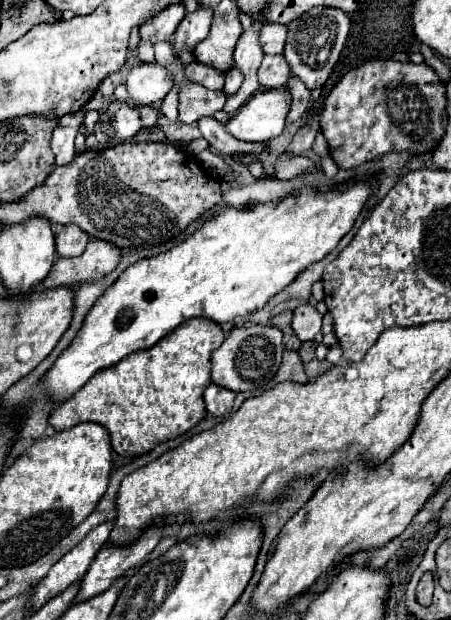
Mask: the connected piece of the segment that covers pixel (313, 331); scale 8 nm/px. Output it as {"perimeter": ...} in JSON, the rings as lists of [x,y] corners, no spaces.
{"perimeter":[[[304,304],[304,306],[298,306],[294,310],[294,318],[292,318],[292,328],[296,332],[296,336],[306,342],[306,340],[314,340],[314,336],[320,332],[322,328],[322,314],[310,306],[310,304]]]}

